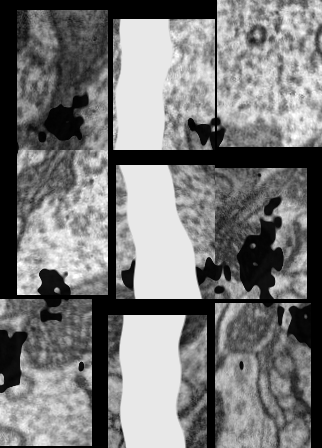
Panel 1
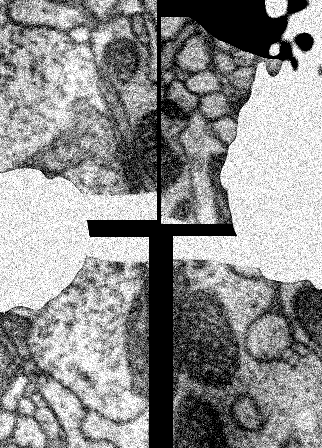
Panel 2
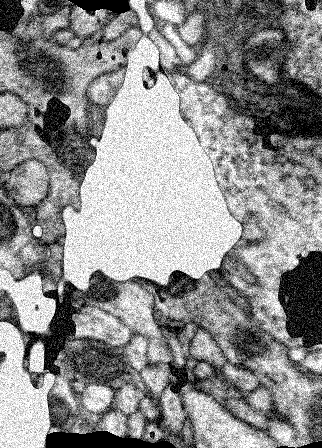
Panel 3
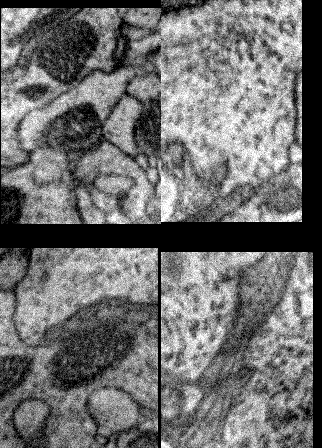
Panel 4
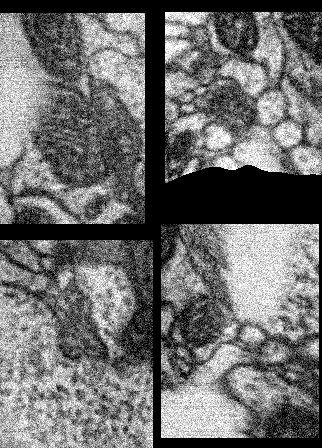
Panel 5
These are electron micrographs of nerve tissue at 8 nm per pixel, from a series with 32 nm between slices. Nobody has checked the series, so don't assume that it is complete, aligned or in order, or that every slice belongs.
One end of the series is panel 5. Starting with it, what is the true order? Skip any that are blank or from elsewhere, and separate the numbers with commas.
5, 1, 2, 4, 3

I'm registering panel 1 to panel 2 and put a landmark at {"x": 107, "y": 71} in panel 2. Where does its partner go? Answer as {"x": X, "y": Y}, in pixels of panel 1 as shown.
{"x": 298, "y": 175}

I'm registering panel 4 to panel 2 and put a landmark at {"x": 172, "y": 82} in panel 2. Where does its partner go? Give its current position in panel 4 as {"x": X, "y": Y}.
{"x": 154, "y": 37}

